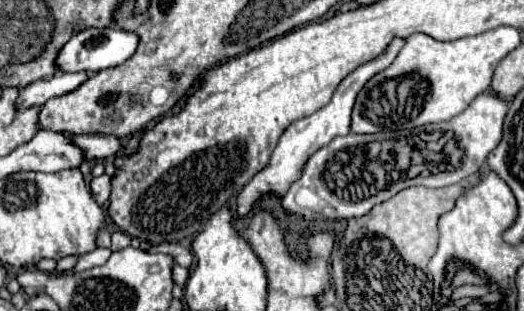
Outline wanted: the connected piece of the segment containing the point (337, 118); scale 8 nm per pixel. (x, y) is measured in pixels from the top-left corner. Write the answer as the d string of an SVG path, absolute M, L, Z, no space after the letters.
M394 37L390 41L390 45L386 47L386 51L382 55L378 55L376 59L356 67L350 75L344 77L344 81L338 85L338 89L334 91L332 99L328 101L328 105L324 105L322 109L318 109L314 115L310 117L304 117L304 119L298 119L294 121L280 137L272 157L270 157L270 163L266 169L262 169L238 195L238 215L246 215L258 197L262 197L264 193L278 193L278 195L284 195L290 187L290 183L294 183L298 177L300 177L300 171L302 171L302 165L306 163L308 155L312 155L312 151L318 151L320 147L324 147L326 143L330 143L334 137L338 135L348 135L350 133L350 115L352 115L352 107L354 107L354 101L356 101L356 95L360 93L360 89L380 71L384 71L392 61L394 57L398 55L398 51L402 49L406 41L400 39L400 37Z

